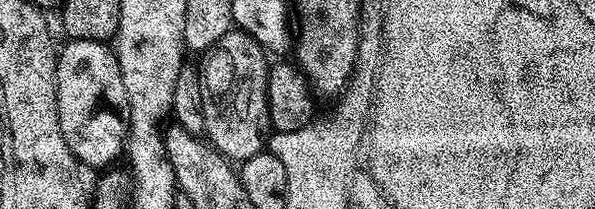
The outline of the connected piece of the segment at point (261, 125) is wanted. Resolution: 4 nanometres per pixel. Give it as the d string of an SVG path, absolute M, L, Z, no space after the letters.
M232 31L215 42L206 57L207 62L202 62L201 65L206 140L214 145L224 157L232 162L242 163L245 159L262 153L268 148L268 136L272 132L267 106L268 54L248 33Z

